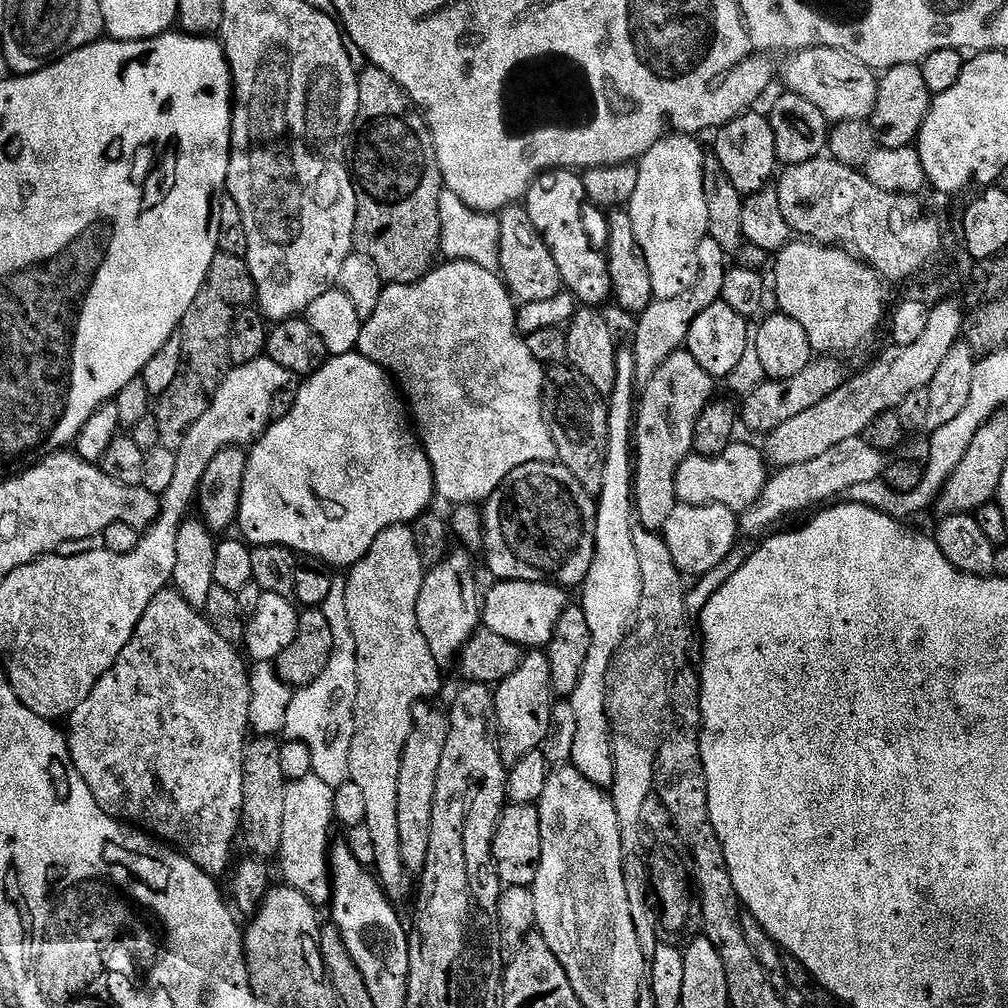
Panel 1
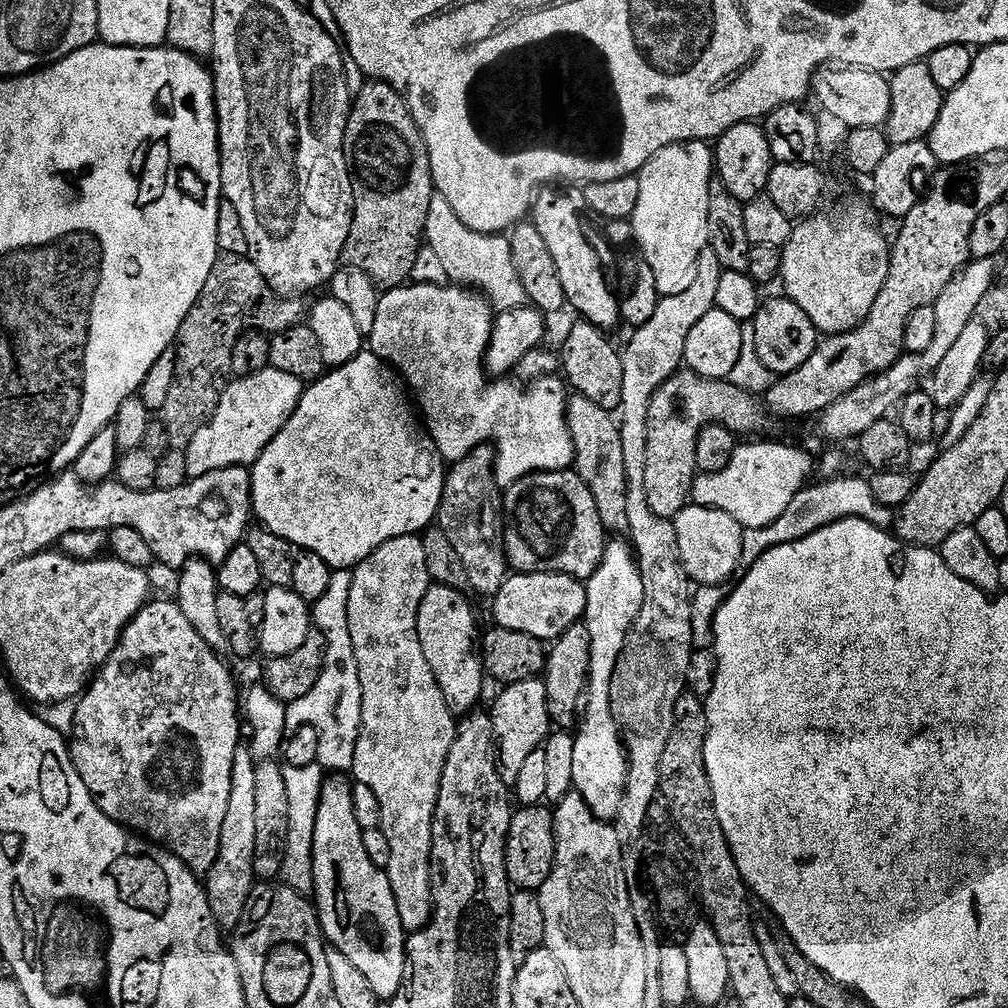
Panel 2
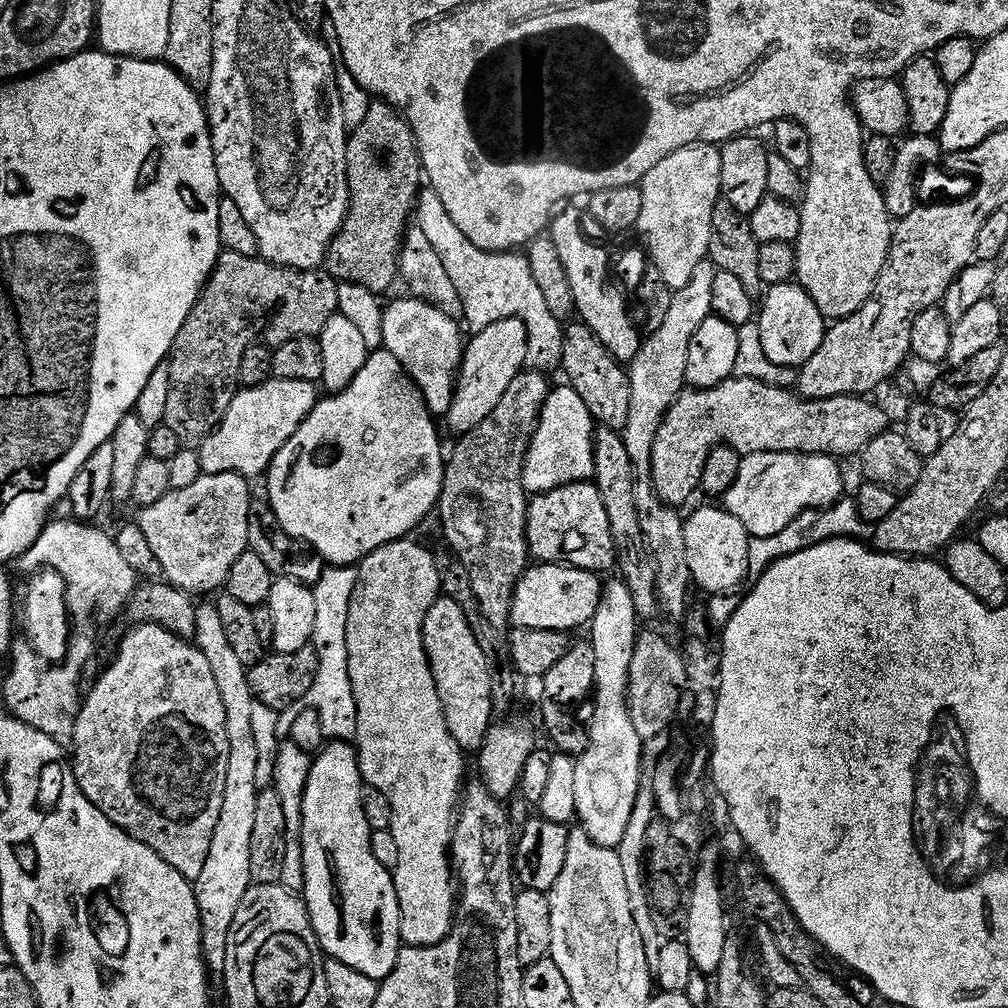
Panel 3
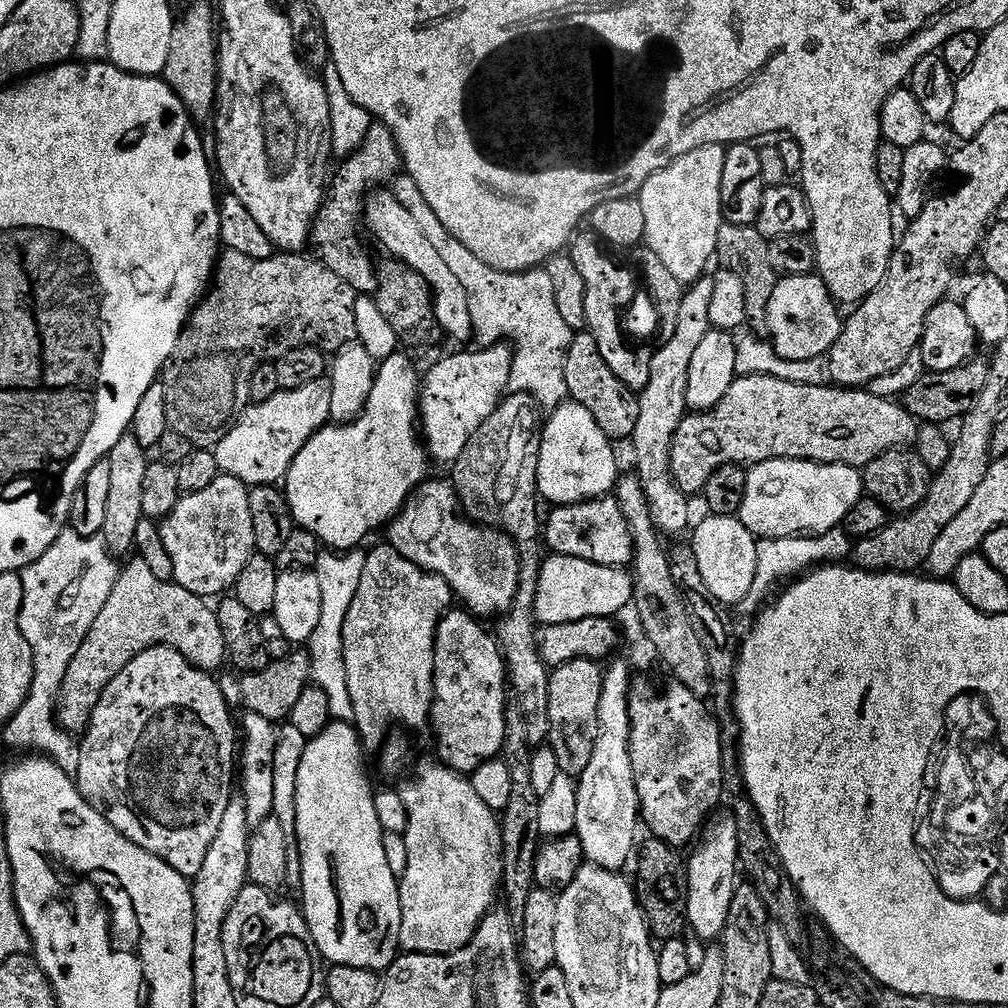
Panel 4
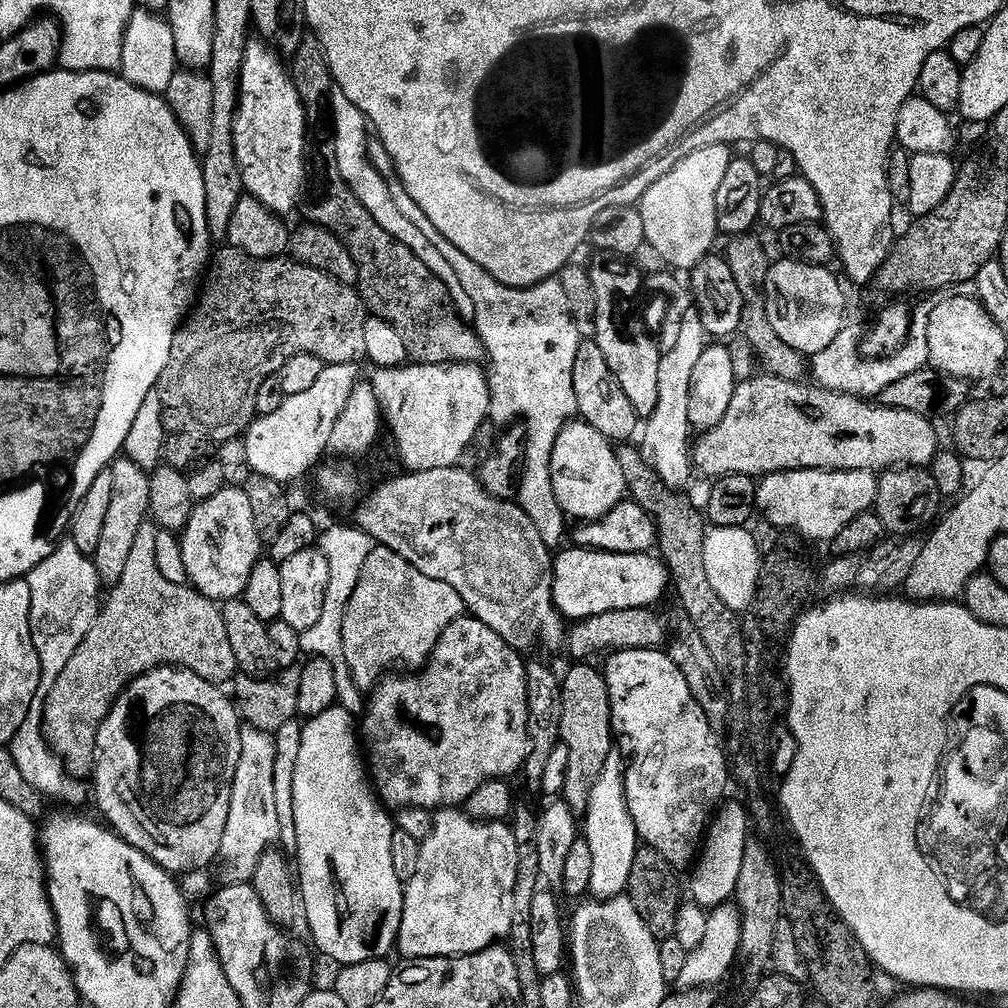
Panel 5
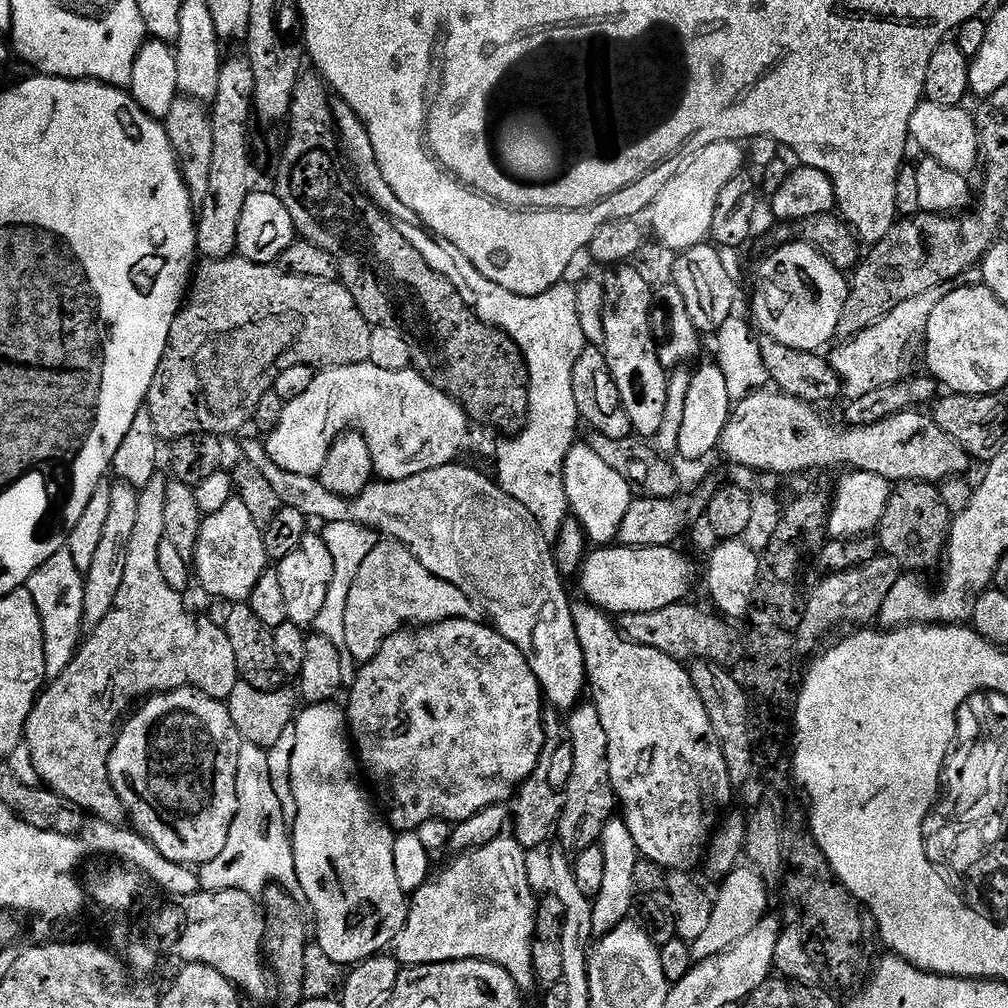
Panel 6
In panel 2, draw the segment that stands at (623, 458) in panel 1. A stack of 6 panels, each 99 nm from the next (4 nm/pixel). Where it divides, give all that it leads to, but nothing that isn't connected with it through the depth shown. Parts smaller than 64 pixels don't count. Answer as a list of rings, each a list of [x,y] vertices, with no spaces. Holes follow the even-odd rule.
[[[612,538],[605,543],[602,562],[587,580],[586,587],[588,597],[583,623],[590,630],[590,670],[582,719],[574,732],[572,787],[596,817],[612,822],[622,806],[622,794],[626,794],[628,754],[624,750],[621,730],[610,710],[610,682],[644,601],[640,565],[636,563],[634,549],[627,539]]]

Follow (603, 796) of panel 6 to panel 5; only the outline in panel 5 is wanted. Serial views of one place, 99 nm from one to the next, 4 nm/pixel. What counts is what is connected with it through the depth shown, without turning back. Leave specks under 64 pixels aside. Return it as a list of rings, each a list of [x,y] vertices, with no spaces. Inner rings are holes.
[[[576,662],[571,666],[573,668],[563,673],[560,682],[562,726],[559,743],[564,744],[568,751],[566,786],[562,796],[576,814],[583,814],[588,810],[590,790],[594,790],[594,782],[598,780],[602,766],[613,751],[614,733],[603,671],[599,667],[591,668],[593,665],[588,662]]]

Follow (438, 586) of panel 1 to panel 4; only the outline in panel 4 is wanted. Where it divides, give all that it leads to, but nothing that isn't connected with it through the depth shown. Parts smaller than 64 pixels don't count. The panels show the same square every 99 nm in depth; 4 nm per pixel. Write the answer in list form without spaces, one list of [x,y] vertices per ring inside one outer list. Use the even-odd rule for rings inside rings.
[[[459,610],[449,611],[448,615],[440,621],[438,630],[436,631],[436,653],[434,654],[434,699],[432,701],[432,715],[430,717],[431,731],[436,731],[436,744],[440,747],[439,759],[443,761],[449,768],[453,768],[456,772],[461,774],[470,774],[478,766],[482,766],[488,760],[497,759],[501,755],[500,752],[506,745],[508,740],[508,721],[506,719],[510,705],[510,688],[508,685],[508,674],[504,662],[504,655],[500,652],[500,645],[496,643],[495,635],[491,631],[488,632],[483,628],[481,621],[477,617],[469,614],[467,611]]]

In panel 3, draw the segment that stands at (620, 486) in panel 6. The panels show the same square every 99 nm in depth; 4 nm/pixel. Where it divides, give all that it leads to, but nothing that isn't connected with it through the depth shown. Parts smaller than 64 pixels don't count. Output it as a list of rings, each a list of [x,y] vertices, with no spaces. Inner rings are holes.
[[[567,386],[553,387],[548,393],[544,408],[540,411],[540,421],[532,444],[528,447],[528,461],[524,464],[524,489],[530,494],[549,492],[567,484],[583,484],[591,481],[596,475],[594,470],[594,442],[598,425],[593,420],[586,402],[578,398],[574,389]]]

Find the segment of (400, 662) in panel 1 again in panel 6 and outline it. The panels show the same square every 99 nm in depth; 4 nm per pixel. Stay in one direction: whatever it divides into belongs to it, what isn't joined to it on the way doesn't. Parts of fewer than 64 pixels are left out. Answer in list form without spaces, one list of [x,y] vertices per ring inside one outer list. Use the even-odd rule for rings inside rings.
[[[384,538],[376,543],[374,550],[370,550],[366,562],[362,562],[362,570],[358,570],[358,578],[350,590],[344,615],[346,638],[342,648],[357,665],[361,665],[370,662],[388,638],[396,632],[405,631],[409,626],[441,624],[444,620],[474,620],[477,616],[478,608],[471,596],[467,596],[458,586],[432,574],[404,544]],[[505,834],[483,848],[460,854],[445,872],[437,871],[418,891],[411,893],[408,922],[394,945],[394,955],[401,965],[485,960],[505,968],[517,988],[537,987],[532,950],[538,936],[538,896],[532,893],[524,855],[525,847]]]

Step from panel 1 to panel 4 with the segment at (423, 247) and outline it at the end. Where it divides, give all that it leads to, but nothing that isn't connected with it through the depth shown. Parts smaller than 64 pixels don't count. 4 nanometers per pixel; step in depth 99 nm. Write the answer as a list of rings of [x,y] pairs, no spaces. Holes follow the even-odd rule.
[[[376,122],[360,148],[340,166],[340,173],[331,177],[324,204],[312,224],[310,252],[318,263],[326,266],[326,270],[334,270],[334,274],[338,274],[346,286],[358,294],[372,294],[376,290],[377,265],[374,260],[372,264],[372,256],[360,237],[365,199],[372,187],[387,185],[401,175],[400,147],[392,131],[386,125]]]

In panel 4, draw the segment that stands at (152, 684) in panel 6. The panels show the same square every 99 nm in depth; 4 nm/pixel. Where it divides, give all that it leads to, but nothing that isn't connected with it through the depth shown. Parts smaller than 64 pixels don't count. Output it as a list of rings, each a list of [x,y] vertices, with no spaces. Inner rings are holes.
[[[138,558],[128,562],[120,568],[120,577],[114,582],[114,590],[110,590],[110,598],[106,598],[106,606],[102,606],[102,614],[94,618],[90,634],[86,634],[82,646],[78,646],[78,654],[74,654],[74,662],[70,662],[66,678],[62,678],[62,690],[56,700],[56,719],[62,728],[73,734],[87,729],[108,683],[118,678],[128,663],[147,648],[165,644],[178,650],[178,654],[195,668],[209,674],[219,673],[219,668],[226,664],[228,647],[215,607],[205,597],[190,594],[190,590],[180,584],[154,578],[146,562]]]

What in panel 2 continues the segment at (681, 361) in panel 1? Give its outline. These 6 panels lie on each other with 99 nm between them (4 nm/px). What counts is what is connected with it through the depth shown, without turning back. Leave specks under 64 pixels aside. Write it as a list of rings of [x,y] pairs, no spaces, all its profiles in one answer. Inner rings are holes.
[[[681,370],[669,378],[654,394],[650,402],[650,418],[648,419],[648,441],[646,442],[646,502],[650,502],[650,510],[658,514],[658,518],[675,521],[676,515],[688,507],[692,494],[692,483],[698,475],[696,471],[696,443],[698,434],[706,426],[721,424],[736,433],[740,438],[752,438],[768,424],[770,413],[763,403],[760,404],[751,392],[738,390],[738,386],[729,384],[727,380],[711,380],[702,378],[696,372]]]

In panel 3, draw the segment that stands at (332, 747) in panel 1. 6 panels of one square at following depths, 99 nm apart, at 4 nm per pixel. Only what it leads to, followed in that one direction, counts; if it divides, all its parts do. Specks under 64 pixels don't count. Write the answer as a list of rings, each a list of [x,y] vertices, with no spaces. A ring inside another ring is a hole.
[[[328,566],[312,588],[314,634],[311,647],[318,654],[318,678],[314,678],[314,686],[310,686],[306,704],[315,710],[318,718],[322,718],[322,730],[332,742],[355,741],[358,730],[358,706],[350,682],[350,654],[346,654],[346,618],[350,618],[350,602],[359,581],[360,573],[355,567]]]

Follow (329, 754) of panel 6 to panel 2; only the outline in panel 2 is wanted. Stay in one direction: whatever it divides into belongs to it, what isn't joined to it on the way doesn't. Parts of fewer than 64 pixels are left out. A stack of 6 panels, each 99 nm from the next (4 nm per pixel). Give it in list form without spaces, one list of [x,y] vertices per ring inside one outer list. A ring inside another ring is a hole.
[[[329,775],[318,802],[318,816],[314,822],[314,907],[325,941],[350,958],[350,963],[366,977],[366,982],[370,982],[370,990],[374,990],[377,1001],[387,1002],[406,983],[406,933],[402,918],[398,918],[398,906],[394,902],[394,890],[388,881],[387,871],[374,866],[374,862],[370,862],[370,854],[366,854],[364,829],[358,826],[358,818],[354,818],[352,784],[344,780],[347,779],[343,775]]]

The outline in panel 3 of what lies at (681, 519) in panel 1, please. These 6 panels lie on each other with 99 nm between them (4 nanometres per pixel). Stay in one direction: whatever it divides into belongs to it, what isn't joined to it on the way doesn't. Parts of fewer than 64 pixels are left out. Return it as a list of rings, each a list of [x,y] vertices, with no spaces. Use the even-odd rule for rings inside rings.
[[[700,508],[691,517],[687,517],[684,529],[686,530],[686,554],[688,555],[688,565],[692,571],[692,579],[695,587],[705,588],[708,594],[732,594],[737,590],[743,580],[749,579],[748,574],[748,541],[750,539],[748,531],[733,520],[728,512],[716,508]]]

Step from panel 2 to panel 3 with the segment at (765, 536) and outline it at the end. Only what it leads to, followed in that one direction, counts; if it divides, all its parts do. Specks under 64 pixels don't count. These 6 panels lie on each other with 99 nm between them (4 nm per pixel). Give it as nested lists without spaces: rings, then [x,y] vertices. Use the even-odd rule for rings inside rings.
[[[841,498],[828,508],[811,508],[802,514],[798,514],[798,518],[794,518],[794,522],[790,522],[790,526],[786,526],[786,530],[778,530],[778,534],[770,534],[770,538],[754,536],[749,539],[749,577],[753,581],[760,580],[762,574],[771,564],[786,558],[790,554],[798,554],[802,550],[810,550],[810,546],[818,546],[822,542],[830,542],[831,540],[864,538],[869,535],[869,532],[869,525],[864,523],[862,514],[858,514],[855,499]]]

